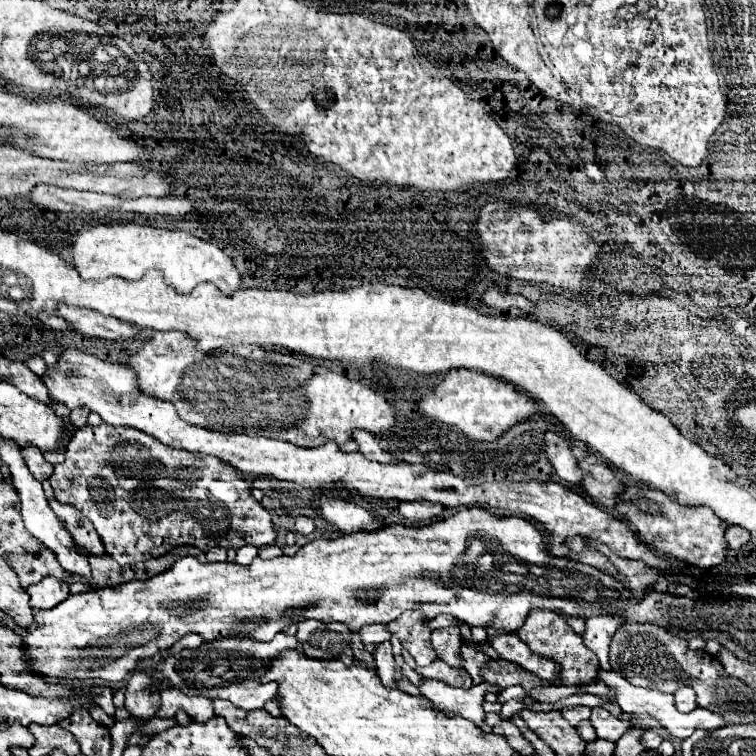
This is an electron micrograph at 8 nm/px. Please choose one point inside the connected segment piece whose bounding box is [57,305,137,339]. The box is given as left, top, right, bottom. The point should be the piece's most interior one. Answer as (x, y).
(90, 323)

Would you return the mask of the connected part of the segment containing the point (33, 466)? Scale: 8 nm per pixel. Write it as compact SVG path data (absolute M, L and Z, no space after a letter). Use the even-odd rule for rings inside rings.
M23 447L23 459L31 471L31 475L35 475L37 481L47 481L51 475L53 475L53 465L47 463L43 459L43 453L37 449L37 447Z

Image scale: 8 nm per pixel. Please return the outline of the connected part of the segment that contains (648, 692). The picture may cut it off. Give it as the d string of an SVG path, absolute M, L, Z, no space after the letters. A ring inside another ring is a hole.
M599 669L597 671L597 679L603 681L605 685L613 687L615 689L615 703L625 711L625 713L633 713L633 715L639 715L639 713L647 713L647 715L653 715L667 731L669 735L677 737L677 739L687 739L691 737L691 733L695 729L717 729L721 725L725 725L725 721L721 719L721 715L715 715L707 709L701 709L697 707L695 711L691 713L679 713L677 707L675 707L675 697L673 695L667 695L667 693L661 693L661 691L655 691L655 689L641 689L641 687L633 687L631 683L627 683L627 679L623 679L619 673L615 671L603 671Z

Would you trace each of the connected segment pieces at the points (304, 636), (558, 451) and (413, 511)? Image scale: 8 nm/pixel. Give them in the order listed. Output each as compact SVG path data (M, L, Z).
M305 619L299 623L297 639L307 657L339 659L353 665L351 635L343 623L319 623L315 619Z
M547 432L544 436L544 448L547 459L555 467L555 473L565 483L579 485L583 481L583 471L579 469L579 459L573 455L571 447L565 440L554 432Z
M403 501L399 503L399 515L407 519L411 525L419 523L429 523L437 519L443 513L443 505L439 503L429 503L429 501Z

